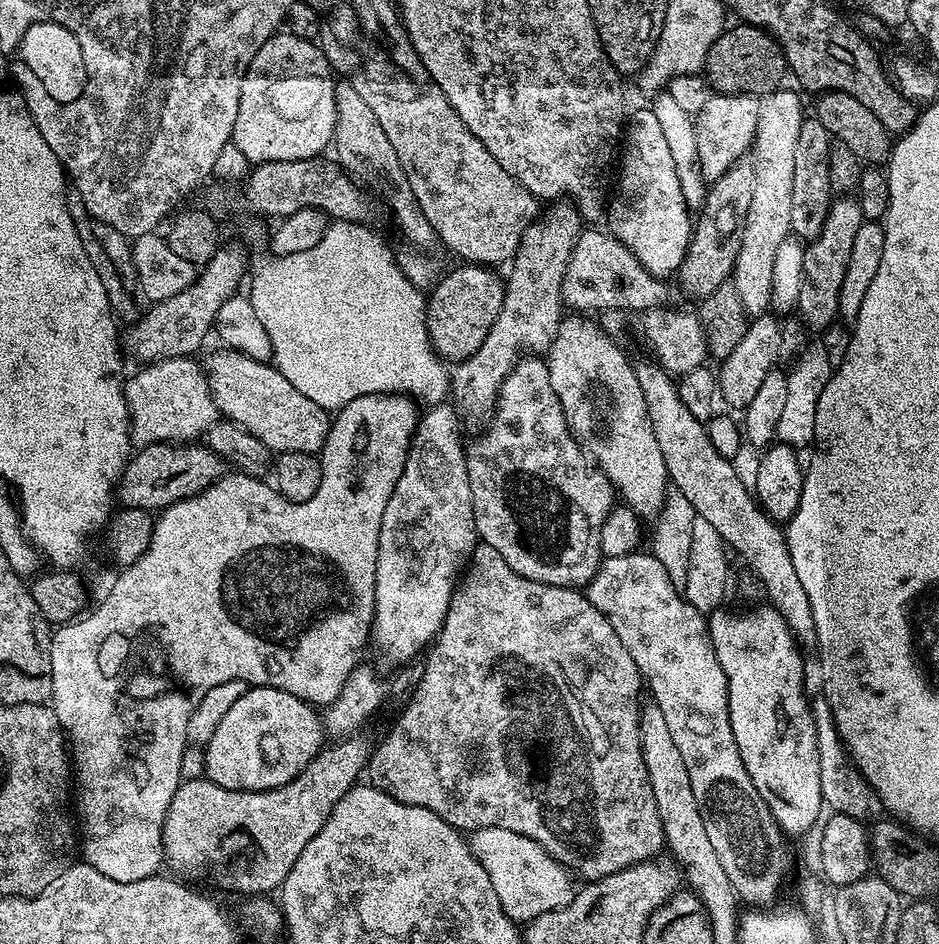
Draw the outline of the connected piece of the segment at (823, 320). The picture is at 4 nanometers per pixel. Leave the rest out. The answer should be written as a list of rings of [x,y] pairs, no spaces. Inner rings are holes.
[[[836,198],[826,214],[826,226],[818,238],[807,241],[802,262],[802,286],[798,290],[796,308],[808,328],[820,334],[823,328],[837,323],[840,307],[838,294],[842,290],[842,278],[846,274],[846,262],[850,262],[850,249],[854,247],[854,237],[866,223],[860,201],[855,198]]]

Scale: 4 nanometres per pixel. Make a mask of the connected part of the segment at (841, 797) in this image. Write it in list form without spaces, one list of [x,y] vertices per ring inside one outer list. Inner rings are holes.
[[[823,696],[811,699],[813,724],[815,725],[815,738],[818,744],[818,772],[822,796],[829,811],[835,815],[854,817],[864,822],[879,817],[884,810],[883,804],[877,798],[876,792],[864,780],[863,776],[851,762],[847,748],[841,742],[833,720],[833,712]]]

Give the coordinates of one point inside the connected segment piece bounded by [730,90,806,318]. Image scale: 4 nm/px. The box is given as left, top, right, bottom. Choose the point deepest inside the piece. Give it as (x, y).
(767, 222)

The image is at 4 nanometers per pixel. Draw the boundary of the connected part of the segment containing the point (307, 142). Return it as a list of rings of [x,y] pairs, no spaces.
[[[291,34],[271,36],[262,50],[254,54],[254,62],[242,78],[242,94],[238,98],[238,118],[234,118],[231,143],[249,160],[249,165],[266,162],[294,162],[319,157],[324,147],[333,143],[336,134],[336,85],[334,69],[324,57],[319,43]]]

